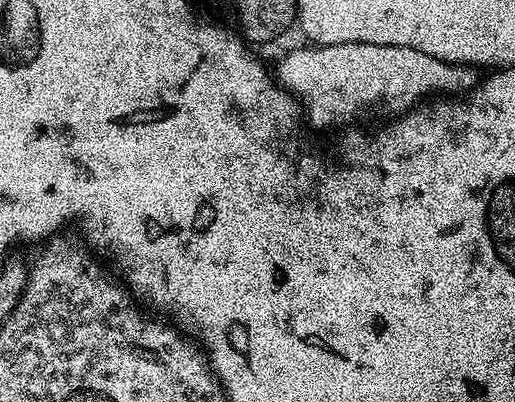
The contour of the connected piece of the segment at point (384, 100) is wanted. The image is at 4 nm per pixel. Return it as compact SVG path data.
M405 45L306 46L293 48L280 61L277 83L298 99L306 122L308 119L315 127L339 127L342 123L351 123L370 107L403 113L436 93L451 97L454 91L470 92L477 83L474 66L446 63L437 57L429 57L429 53L421 53L421 49L409 49Z

